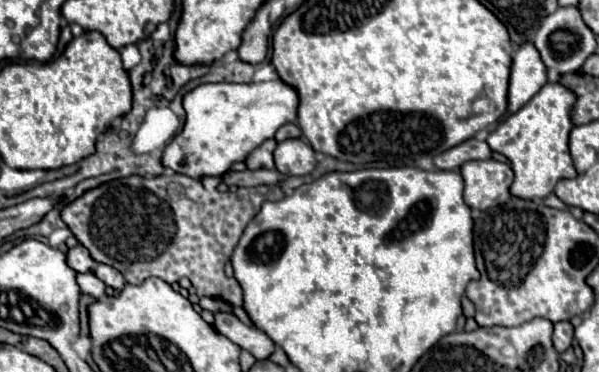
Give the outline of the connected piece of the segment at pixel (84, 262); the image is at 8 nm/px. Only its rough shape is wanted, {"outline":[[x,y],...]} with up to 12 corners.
{"outline":[[83,245],[67,253],[67,265],[77,273],[89,273],[95,261]]}

